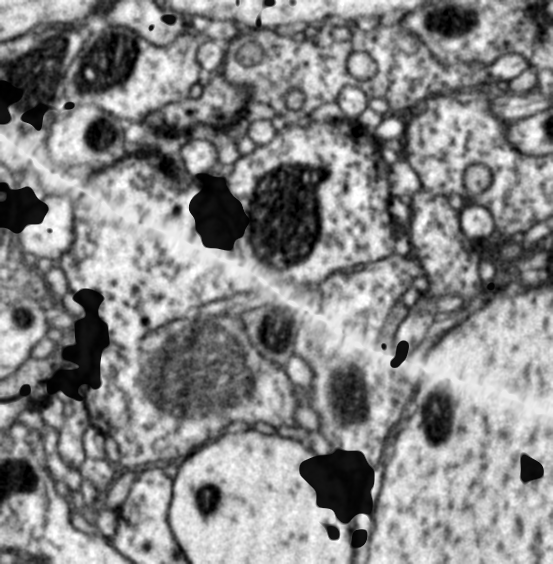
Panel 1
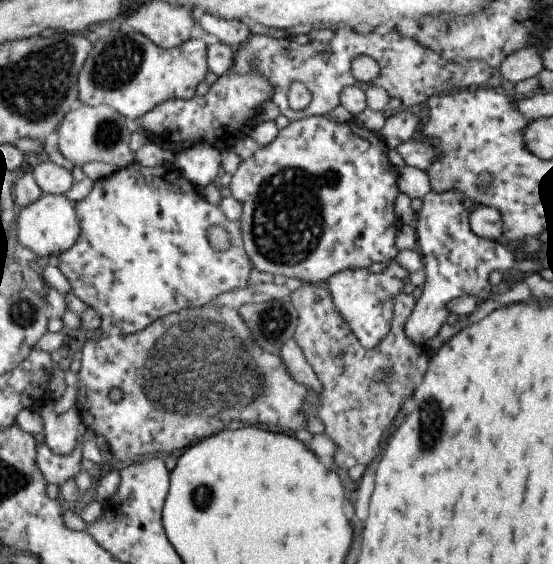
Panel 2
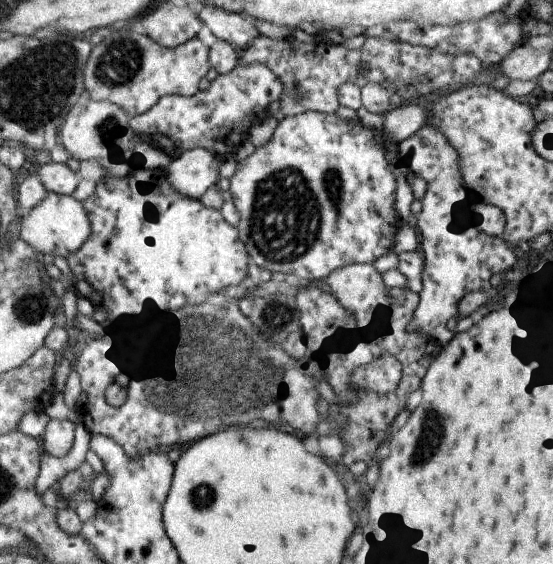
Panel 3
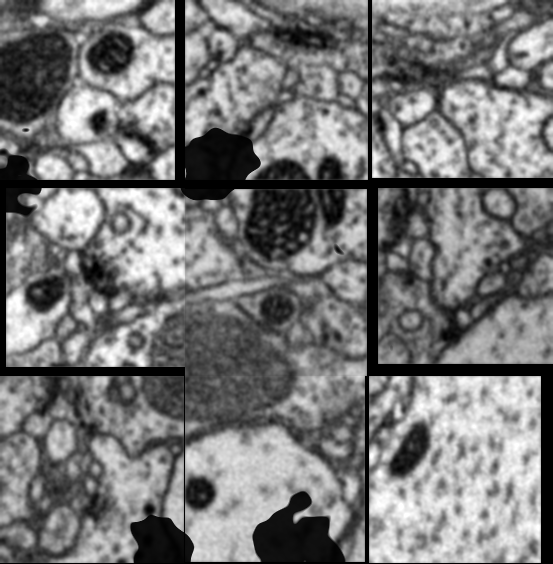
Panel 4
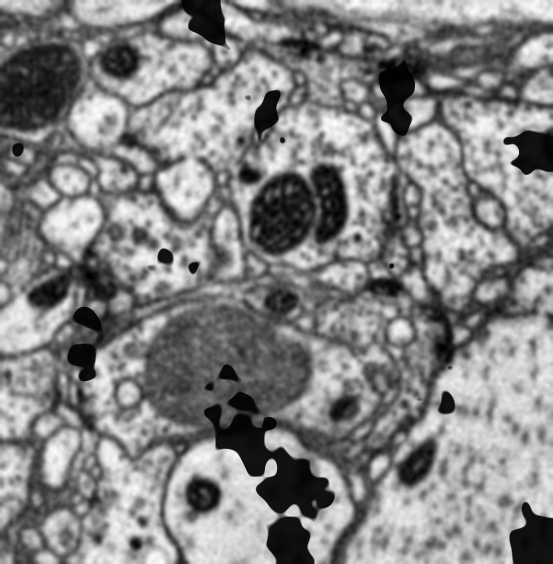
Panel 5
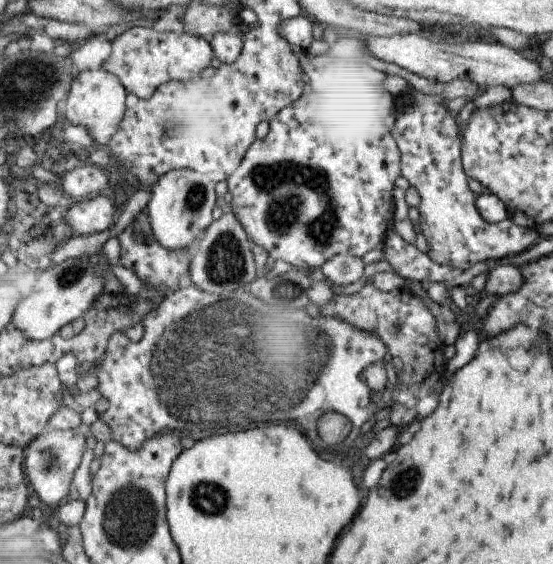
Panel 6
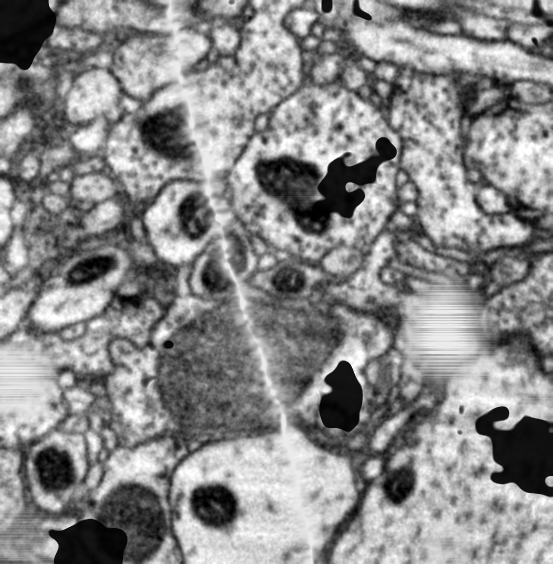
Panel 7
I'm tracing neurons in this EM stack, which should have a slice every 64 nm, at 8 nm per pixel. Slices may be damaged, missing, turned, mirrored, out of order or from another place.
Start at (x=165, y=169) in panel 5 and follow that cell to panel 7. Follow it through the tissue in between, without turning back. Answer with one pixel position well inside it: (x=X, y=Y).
(x=181, y=219)

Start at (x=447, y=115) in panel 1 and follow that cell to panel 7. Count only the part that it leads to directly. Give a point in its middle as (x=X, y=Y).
(x=516, y=147)

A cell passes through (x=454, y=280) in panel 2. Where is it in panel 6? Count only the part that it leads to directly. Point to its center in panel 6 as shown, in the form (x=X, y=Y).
(x=427, y=132)

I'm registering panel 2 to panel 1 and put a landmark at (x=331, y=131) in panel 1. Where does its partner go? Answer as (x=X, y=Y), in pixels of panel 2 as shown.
(x=337, y=134)

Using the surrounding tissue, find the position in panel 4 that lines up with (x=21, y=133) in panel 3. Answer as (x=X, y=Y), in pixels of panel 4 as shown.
(x=11, y=124)

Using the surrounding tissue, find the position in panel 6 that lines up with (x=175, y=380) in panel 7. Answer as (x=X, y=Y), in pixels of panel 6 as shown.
(x=174, y=374)

